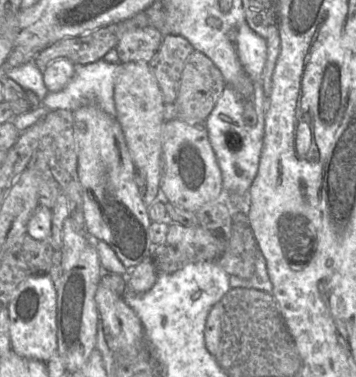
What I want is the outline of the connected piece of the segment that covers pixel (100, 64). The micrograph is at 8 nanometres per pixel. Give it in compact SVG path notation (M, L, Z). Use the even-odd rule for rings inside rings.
M102 58L77 66L71 81L60 91L48 92L40 105L51 111L75 111L85 105L96 105L115 117L114 85L119 63L110 63Z

